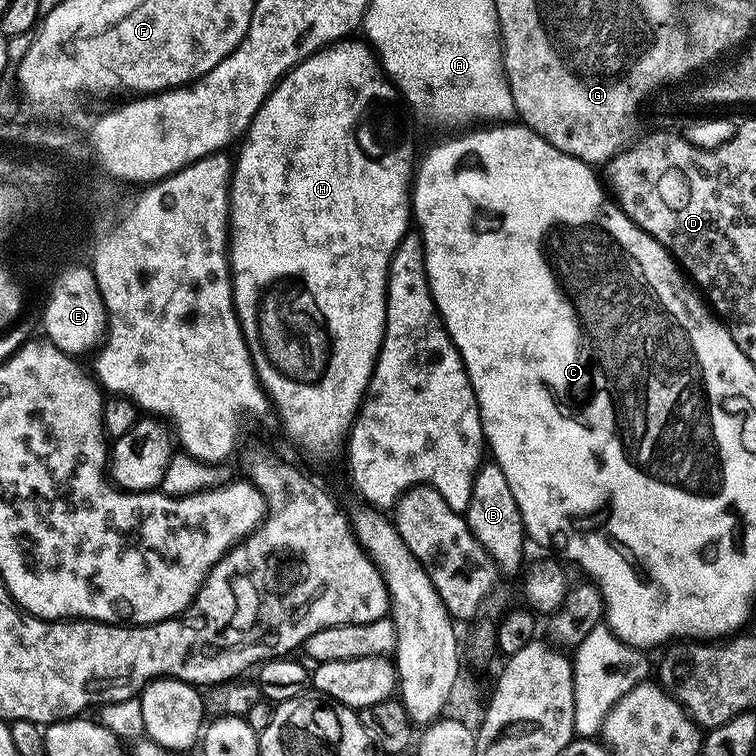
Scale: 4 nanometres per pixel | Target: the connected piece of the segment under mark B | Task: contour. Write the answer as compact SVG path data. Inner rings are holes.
M494 462L481 463L474 478L474 490L470 494L470 506L466 513L466 519L474 538L490 554L497 569L516 568L523 565L524 544L526 545L526 533L522 514L518 514L518 502L514 502L514 493L506 482L506 474Z

